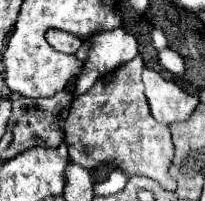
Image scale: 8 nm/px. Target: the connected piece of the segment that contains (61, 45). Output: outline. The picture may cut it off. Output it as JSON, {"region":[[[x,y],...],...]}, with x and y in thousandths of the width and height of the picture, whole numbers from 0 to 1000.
{"region":[[[234,144],[224,154],[224,204],[273,244],[273,254],[302,254],[302,264],[341,264],[361,274],[400,204],[371,184],[371,174],[341,174],[341,164],[312,164],[293,144]]]}

